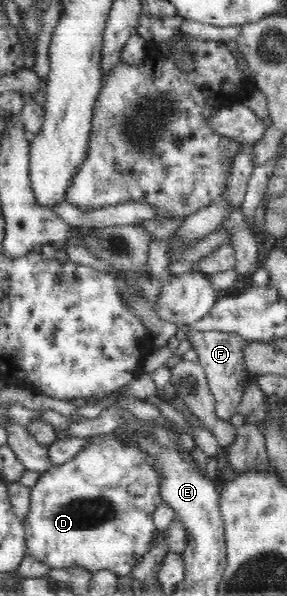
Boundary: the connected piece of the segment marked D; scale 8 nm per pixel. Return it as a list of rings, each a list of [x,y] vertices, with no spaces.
[[[100,434],[88,438],[88,445],[77,453],[70,461],[62,465],[52,466],[48,471],[42,472],[39,475],[39,480],[34,487],[30,488],[30,507],[29,512],[25,515],[23,520],[25,533],[25,553],[32,555],[34,559],[42,561],[44,565],[50,568],[68,568],[78,566],[91,572],[100,570],[110,570],[118,577],[127,576],[132,571],[133,565],[140,559],[141,555],[146,554],[146,550],[150,542],[158,535],[159,531],[154,526],[152,514],[160,503],[162,503],[162,496],[160,496],[159,471],[155,470],[155,459],[151,455],[146,455],[143,451],[138,451],[131,443],[122,441],[115,437],[115,435]]]

